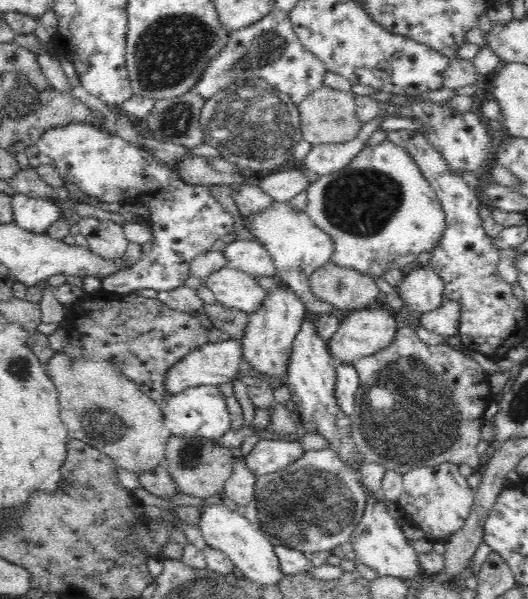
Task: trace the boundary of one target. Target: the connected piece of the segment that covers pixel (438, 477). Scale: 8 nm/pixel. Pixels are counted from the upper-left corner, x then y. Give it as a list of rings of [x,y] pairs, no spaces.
[[[435,462],[423,468],[415,468],[403,476],[403,496],[399,506],[405,510],[407,518],[415,528],[425,532],[427,540],[447,540],[459,532],[473,512],[475,490],[469,486],[467,478],[459,474],[457,464]]]

